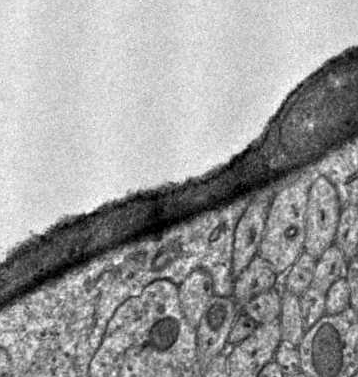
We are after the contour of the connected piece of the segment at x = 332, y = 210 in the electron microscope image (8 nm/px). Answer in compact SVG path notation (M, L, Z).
M318 177L310 187L306 210L304 251L318 260L335 242L342 206L337 190L325 177Z

